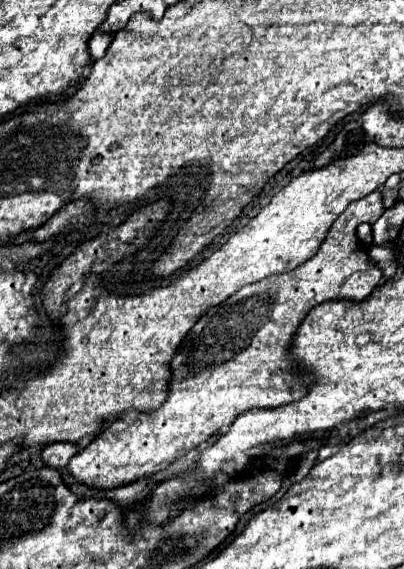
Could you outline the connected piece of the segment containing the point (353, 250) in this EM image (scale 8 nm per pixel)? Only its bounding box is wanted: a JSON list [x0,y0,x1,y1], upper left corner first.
[68,191,384,491]

